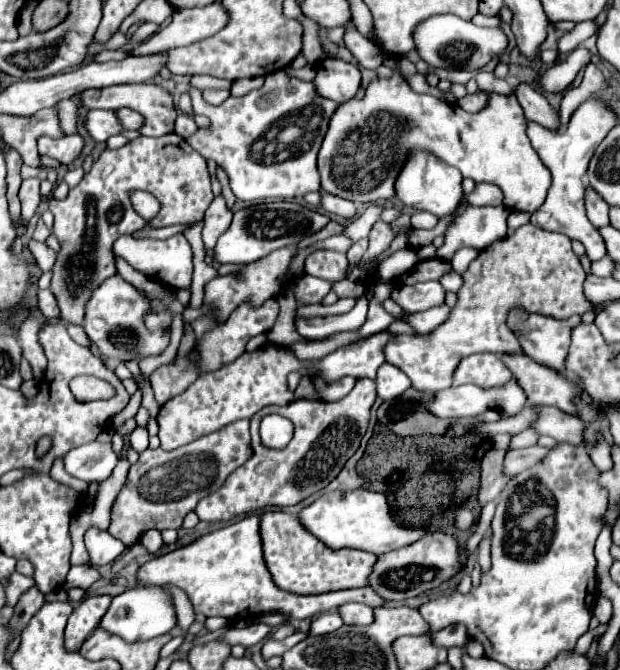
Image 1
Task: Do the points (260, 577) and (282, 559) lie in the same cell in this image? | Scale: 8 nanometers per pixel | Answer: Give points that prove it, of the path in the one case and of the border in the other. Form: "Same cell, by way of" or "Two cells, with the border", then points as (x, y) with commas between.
Two cells, with the border (260, 516), (260, 536), (264, 560), (266, 561), (267, 569), (274, 579), (275, 585), (278, 585), (282, 590), (303, 595), (345, 590)

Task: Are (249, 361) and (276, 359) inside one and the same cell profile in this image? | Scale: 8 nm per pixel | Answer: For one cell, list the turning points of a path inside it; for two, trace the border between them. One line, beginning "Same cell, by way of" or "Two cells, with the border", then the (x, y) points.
Same cell, by way of (263, 357)

